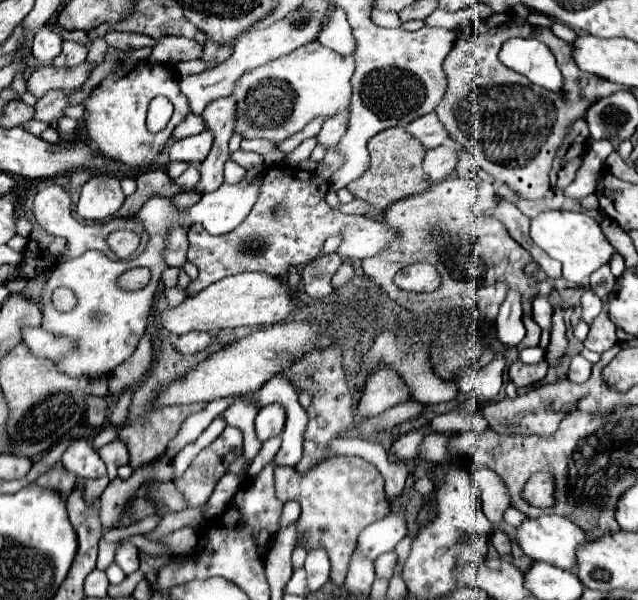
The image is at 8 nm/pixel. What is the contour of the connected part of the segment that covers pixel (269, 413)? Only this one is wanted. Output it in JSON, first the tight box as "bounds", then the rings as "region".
{"bounds":[255,403,285,441],"region":[[[271,403],[259,409],[257,419],[255,419],[255,429],[257,429],[257,437],[261,441],[267,441],[269,437],[275,437],[277,433],[283,431],[285,425],[285,409],[279,403]]]}

